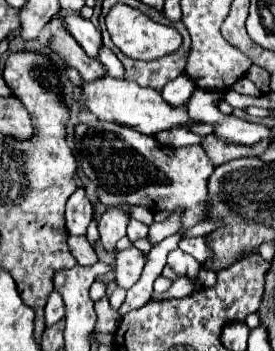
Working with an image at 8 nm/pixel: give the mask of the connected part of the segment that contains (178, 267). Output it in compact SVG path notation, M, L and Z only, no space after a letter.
M176 248L176 250L172 250L172 252L168 254L168 264L174 268L174 272L176 272L178 276L188 276L188 278L196 280L196 274L198 274L200 264L198 264L190 254L182 252L180 248Z

